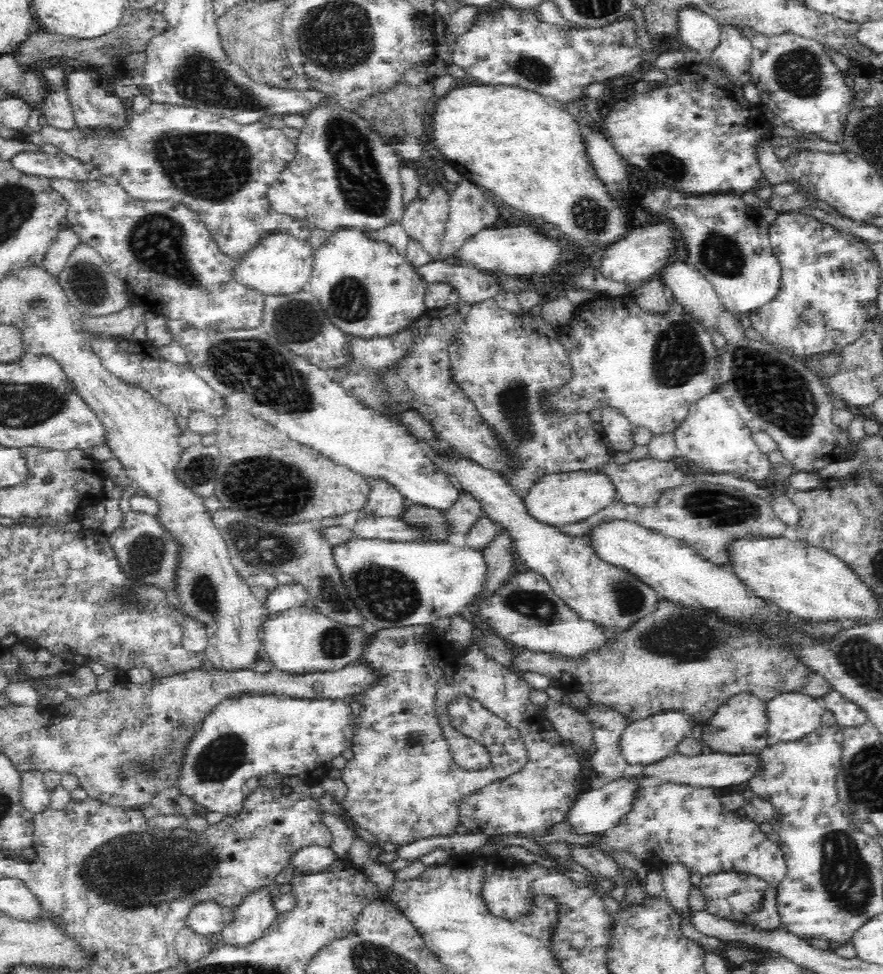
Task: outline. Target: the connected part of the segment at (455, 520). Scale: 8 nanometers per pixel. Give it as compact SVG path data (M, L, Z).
M460 489L460 500L446 512L449 534L466 536L484 516L481 504Z

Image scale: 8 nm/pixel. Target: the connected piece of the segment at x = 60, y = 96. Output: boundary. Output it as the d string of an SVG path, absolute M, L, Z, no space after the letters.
M64 91L62 93L49 92L48 96L44 98L42 114L46 116L46 127L64 131L77 128L72 103Z

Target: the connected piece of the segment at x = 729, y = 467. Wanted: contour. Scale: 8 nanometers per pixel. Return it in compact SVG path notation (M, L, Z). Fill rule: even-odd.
M712 392L698 400L695 404L692 404L689 414L680 423L680 426L675 428L674 435L679 456L685 460L692 460L692 462L704 468L706 473L732 474L736 478L750 480L750 482L764 482L772 474L772 462L768 460L768 454L764 454L756 446L750 428L746 427L746 422L742 420L739 413L731 406L729 400L718 392Z

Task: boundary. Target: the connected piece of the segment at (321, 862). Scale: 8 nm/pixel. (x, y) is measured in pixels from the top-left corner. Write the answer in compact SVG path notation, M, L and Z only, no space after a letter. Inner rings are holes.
M307 846L296 852L290 864L297 872L322 872L341 864L342 859L338 853L334 853L332 847Z

